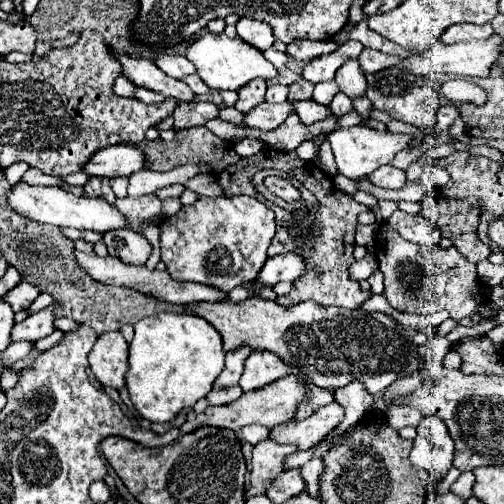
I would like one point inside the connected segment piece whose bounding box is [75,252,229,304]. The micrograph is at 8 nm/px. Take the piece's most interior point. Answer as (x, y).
(108, 270)

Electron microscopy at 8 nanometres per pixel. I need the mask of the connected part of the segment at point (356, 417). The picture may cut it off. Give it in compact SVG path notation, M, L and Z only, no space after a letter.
M359 382L347 384L347 386L339 388L339 390L335 390L333 398L339 404L343 404L343 408L345 408L345 420L335 430L335 434L341 434L345 428L361 422L371 412L371 394Z

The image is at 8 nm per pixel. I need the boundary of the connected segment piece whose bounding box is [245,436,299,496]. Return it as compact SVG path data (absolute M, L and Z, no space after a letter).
M271 436L259 442L253 448L253 470L251 470L251 488L245 496L265 494L271 482L283 472L285 458L291 452L297 452L295 444L279 444Z

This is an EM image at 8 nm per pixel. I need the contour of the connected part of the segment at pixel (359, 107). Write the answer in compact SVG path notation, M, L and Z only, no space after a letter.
M367 96L355 98L355 100L353 100L353 106L355 106L355 112L359 112L359 114L363 116L363 122L369 122L369 120L371 120L371 110L373 110L373 104L367 100Z

